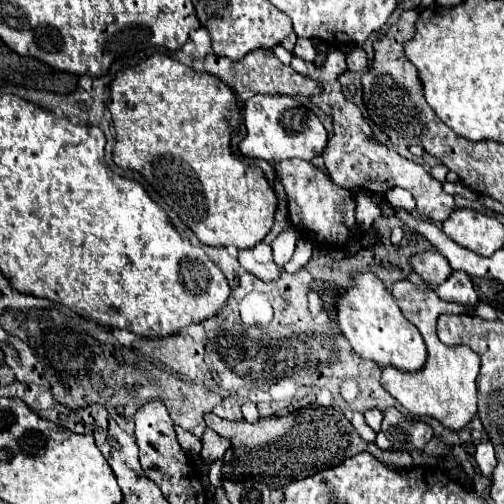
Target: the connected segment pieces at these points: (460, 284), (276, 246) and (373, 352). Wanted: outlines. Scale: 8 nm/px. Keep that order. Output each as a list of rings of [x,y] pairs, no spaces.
[[[451,272],[451,276],[437,288],[437,294],[451,302],[461,302],[461,304],[477,302],[477,292],[473,288],[471,278],[461,272]]]
[[[287,226],[271,244],[273,248],[273,260],[279,268],[285,266],[285,262],[291,260],[293,252],[295,252],[295,244],[299,240],[299,232],[293,226]]]
[[[373,272],[351,274],[351,286],[335,298],[337,324],[353,350],[377,362],[379,366],[395,366],[403,372],[417,372],[423,368],[427,352],[419,330],[401,314],[393,294]]]

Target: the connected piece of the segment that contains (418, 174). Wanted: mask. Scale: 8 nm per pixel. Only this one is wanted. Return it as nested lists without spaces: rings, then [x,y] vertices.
[[[333,48],[325,60],[323,66],[317,66],[313,62],[305,62],[299,56],[291,58],[291,68],[299,74],[305,74],[313,80],[317,80],[323,88],[323,92],[319,96],[313,96],[311,102],[315,106],[319,106],[323,112],[333,116],[333,130],[335,134],[329,138],[329,144],[323,152],[323,160],[329,172],[329,178],[345,188],[345,190],[367,190],[373,194],[381,194],[387,192],[395,186],[409,190],[417,202],[417,212],[431,218],[433,222],[443,222],[449,218],[449,214],[453,212],[453,196],[449,196],[443,190],[443,184],[439,180],[435,180],[419,162],[407,160],[403,156],[399,156],[395,150],[387,148],[385,144],[379,142],[379,138],[373,134],[371,126],[365,122],[361,110],[345,100],[343,96],[343,86],[339,82],[339,76],[347,72],[347,64],[345,64],[345,52]]]

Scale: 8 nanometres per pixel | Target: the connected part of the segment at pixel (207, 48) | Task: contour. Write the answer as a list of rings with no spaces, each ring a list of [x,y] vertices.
[[[197,28],[193,34],[191,34],[191,40],[195,42],[195,52],[193,52],[193,58],[195,62],[203,62],[205,54],[211,54],[213,48],[211,48],[211,38],[209,38],[209,32],[205,32],[205,28]]]

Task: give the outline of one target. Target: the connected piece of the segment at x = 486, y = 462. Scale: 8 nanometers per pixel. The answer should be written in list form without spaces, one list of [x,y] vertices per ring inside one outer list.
[[[481,442],[477,446],[477,452],[475,452],[475,458],[477,458],[477,466],[481,470],[483,476],[489,476],[495,468],[495,452],[493,452],[493,444],[491,442]]]

